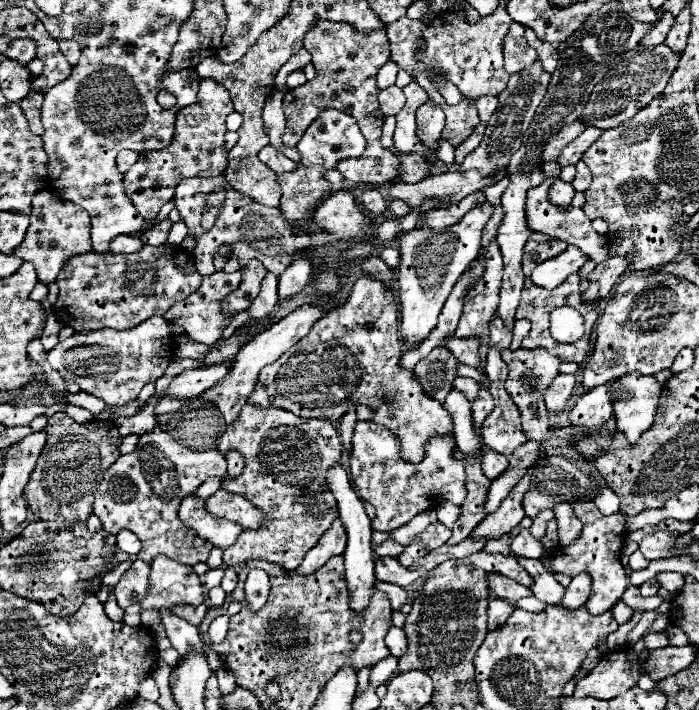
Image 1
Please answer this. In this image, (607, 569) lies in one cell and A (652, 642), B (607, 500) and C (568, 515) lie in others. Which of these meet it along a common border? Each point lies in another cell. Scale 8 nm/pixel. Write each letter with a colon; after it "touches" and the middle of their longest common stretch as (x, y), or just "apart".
A: apart
B: touches (601, 511)
C: touches (579, 532)

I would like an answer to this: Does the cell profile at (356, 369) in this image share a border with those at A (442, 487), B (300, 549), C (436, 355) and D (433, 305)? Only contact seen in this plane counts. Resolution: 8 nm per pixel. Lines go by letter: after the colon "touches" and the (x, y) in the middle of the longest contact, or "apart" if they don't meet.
A: touches (399, 444)
B: touches (292, 412)
C: touches (423, 390)
D: touches (400, 333)

